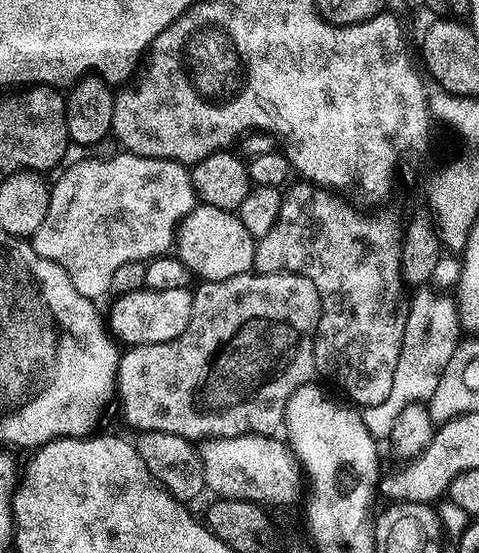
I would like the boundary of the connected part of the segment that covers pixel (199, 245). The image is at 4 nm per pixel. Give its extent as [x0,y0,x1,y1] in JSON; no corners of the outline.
[174,204,257,281]

